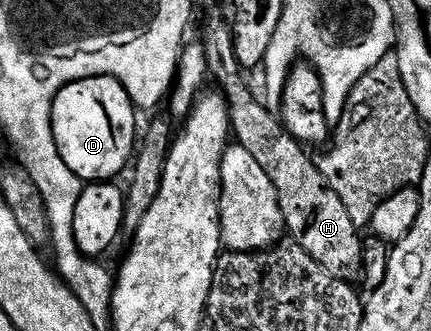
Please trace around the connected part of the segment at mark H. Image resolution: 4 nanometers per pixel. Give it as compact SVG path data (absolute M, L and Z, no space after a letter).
M221 17L211 18L205 25L203 44L212 80L225 84L232 136L258 160L271 183L275 184L286 230L292 235L290 238L303 247L333 278L356 284L361 278L363 265L364 240L362 234L359 235L360 228L352 222L347 207L327 183L318 162L305 153L306 148L289 134L281 119L269 111L270 106L264 100L261 102L245 86L246 74L235 55L232 24L226 18L225 21Z

